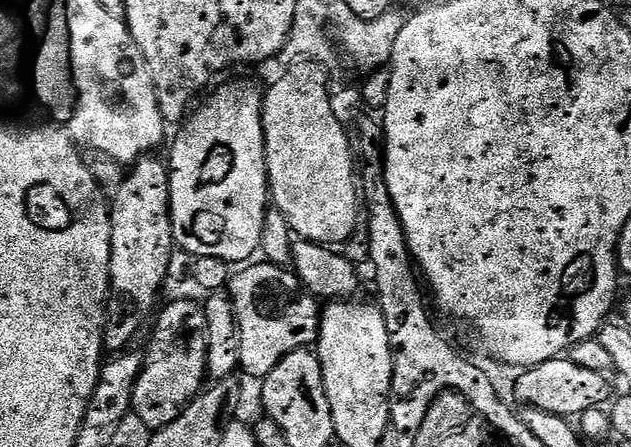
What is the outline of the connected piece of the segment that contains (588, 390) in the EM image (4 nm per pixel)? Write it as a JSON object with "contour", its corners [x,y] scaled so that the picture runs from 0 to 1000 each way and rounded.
{"contour":[[[892,796],[878,801],[857,817],[846,817],[829,828],[830,834],[818,852],[818,888],[830,911],[857,915],[886,933],[918,935],[921,924],[937,913],[956,908],[965,895],[964,850],[959,837],[948,830],[929,830],[929,821],[916,821],[916,812]]]}

